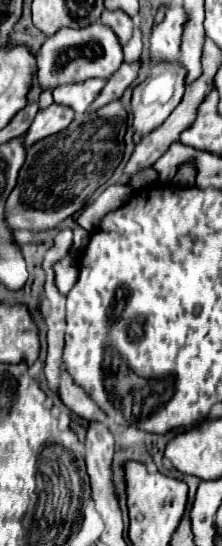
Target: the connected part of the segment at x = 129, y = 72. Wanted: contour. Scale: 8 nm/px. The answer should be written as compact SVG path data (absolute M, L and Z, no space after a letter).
M139 62L135 64L123 64L103 86L103 90L99 92L99 98L95 98L95 102L89 106L89 110L93 112L95 108L101 108L117 98L121 98L123 90L137 78L137 70L139 70Z

